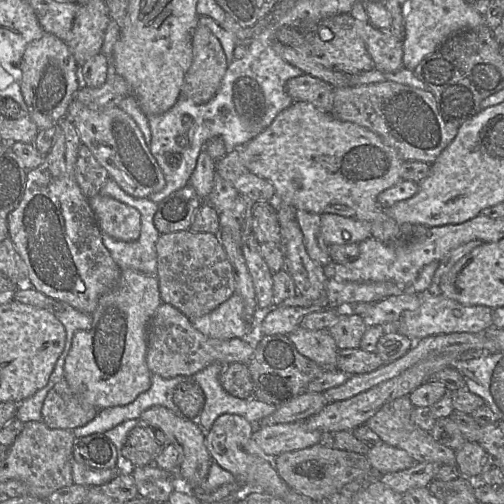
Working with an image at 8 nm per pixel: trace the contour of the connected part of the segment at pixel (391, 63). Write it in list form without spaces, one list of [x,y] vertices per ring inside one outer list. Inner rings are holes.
[[[355,2],[349,14],[357,23],[374,68],[382,73],[392,73],[401,69],[403,67],[403,43],[390,28],[374,27],[369,22],[364,2]]]

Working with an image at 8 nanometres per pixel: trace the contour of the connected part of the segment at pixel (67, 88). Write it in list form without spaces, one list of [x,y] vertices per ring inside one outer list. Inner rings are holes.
[[[45,33],[26,47],[20,68],[20,89],[28,107],[28,116],[39,130],[55,126],[61,118],[67,116],[68,106],[81,86],[79,67],[67,42],[53,34]]]

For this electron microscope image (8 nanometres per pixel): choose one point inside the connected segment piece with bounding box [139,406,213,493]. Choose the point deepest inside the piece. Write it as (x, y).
(184, 433)

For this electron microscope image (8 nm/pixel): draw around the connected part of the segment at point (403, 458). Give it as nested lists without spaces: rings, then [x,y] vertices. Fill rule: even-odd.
[[[385,443],[372,446],[366,457],[377,475],[405,470],[419,463],[406,451]]]

